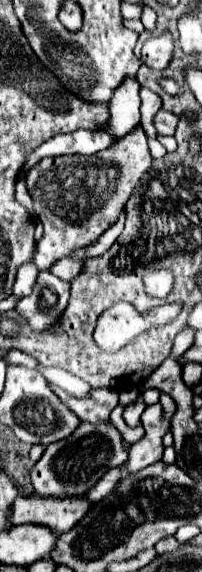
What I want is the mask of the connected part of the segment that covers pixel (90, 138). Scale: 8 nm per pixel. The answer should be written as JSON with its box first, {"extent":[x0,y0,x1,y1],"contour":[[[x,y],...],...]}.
{"extent":[21,131,115,175],"contour":[[[73,131],[67,135],[55,135],[37,149],[33,149],[27,155],[27,161],[21,169],[21,175],[29,171],[33,165],[37,165],[43,157],[55,157],[55,155],[91,155],[107,149],[115,137],[111,137],[107,131]]]}

